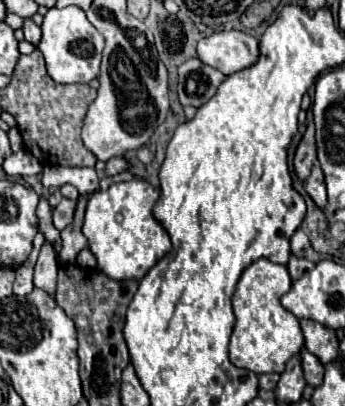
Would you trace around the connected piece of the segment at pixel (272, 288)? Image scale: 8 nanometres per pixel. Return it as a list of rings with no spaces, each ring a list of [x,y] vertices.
[[[266,258],[252,262],[240,276],[232,296],[232,310],[236,316],[234,332],[230,338],[230,362],[238,368],[252,370],[254,374],[278,372],[282,374],[292,354],[304,346],[304,336],[298,318],[280,304],[280,296],[290,290],[290,276],[286,266],[274,264]]]

